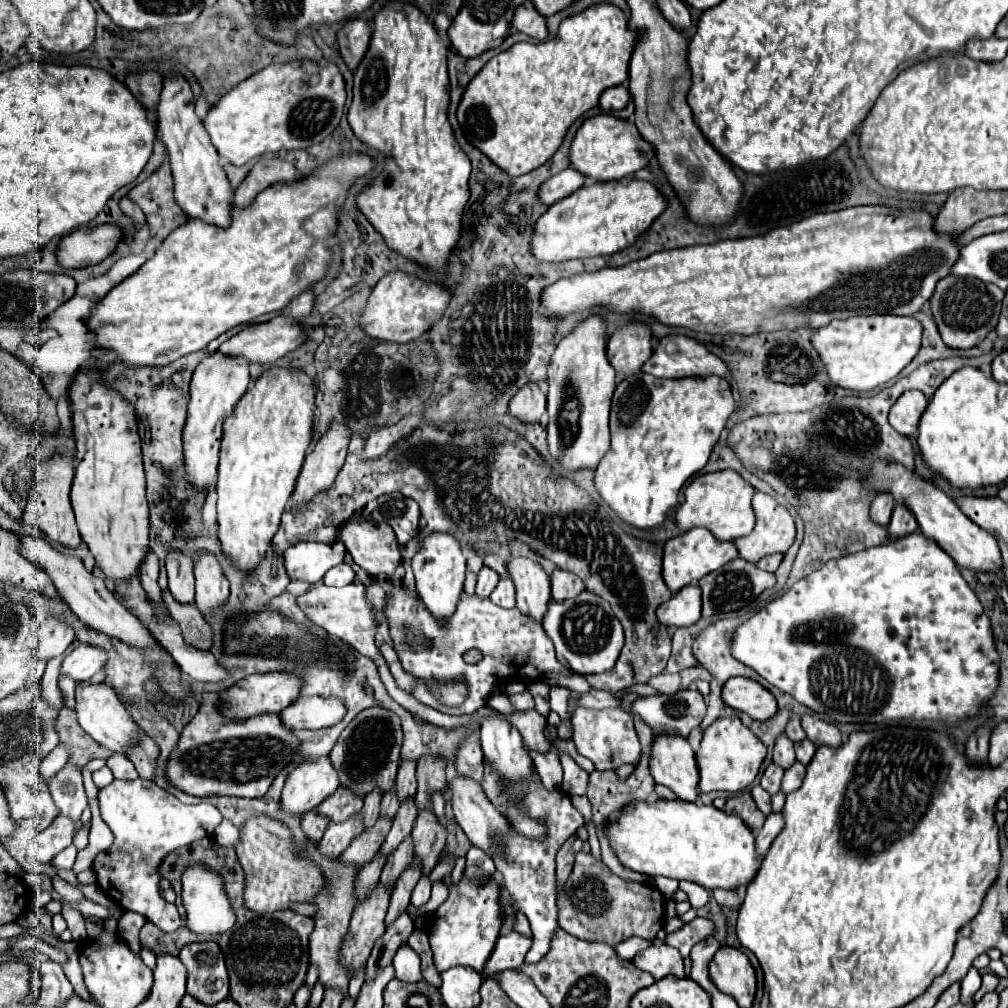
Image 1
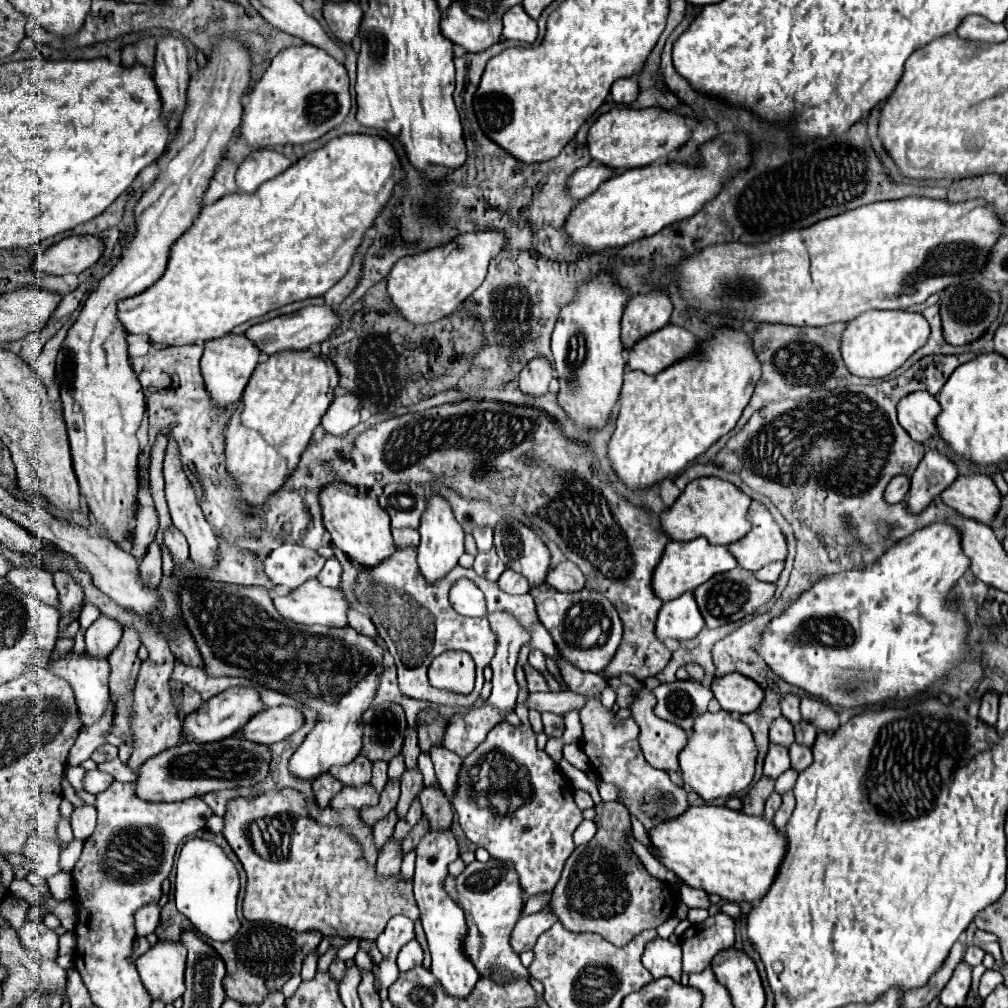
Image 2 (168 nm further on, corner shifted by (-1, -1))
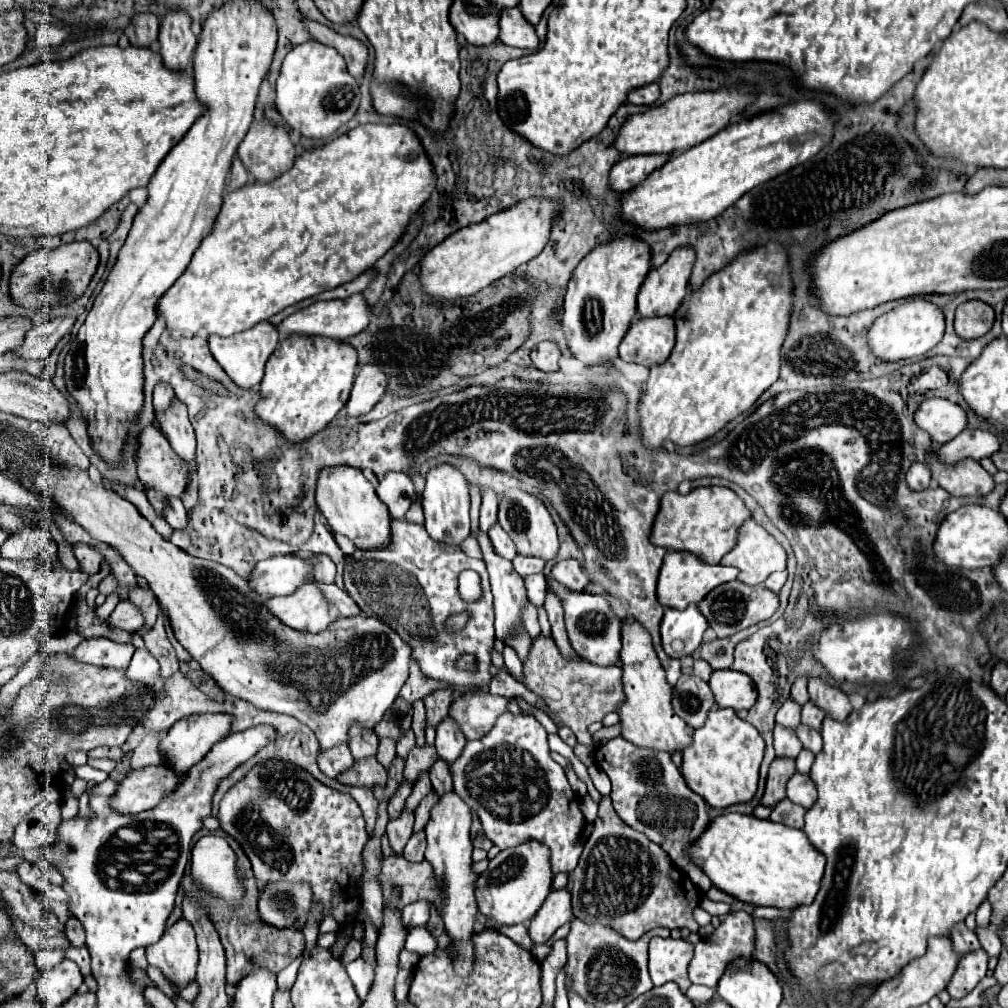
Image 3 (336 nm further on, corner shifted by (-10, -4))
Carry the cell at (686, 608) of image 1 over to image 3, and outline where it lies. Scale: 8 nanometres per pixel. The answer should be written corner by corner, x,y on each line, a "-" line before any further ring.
691,605
683,611
665,609
661,621
661,639
665,653
675,659
689,657
701,645
705,629
707,621
703,619
697,605

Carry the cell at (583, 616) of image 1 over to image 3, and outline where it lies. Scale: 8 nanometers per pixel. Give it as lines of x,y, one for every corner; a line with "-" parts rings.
551,581
551,587
563,601
565,609
565,623
567,623
567,635
569,641
583,659
599,665
611,665
619,661
619,651
621,651
621,619
611,611
609,603
599,597
599,595
589,595
589,593
577,593
569,591
557,581

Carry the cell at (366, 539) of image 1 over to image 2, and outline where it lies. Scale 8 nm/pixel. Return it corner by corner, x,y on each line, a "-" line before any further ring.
332,484
330,488
322,490
320,504
322,504
324,528
330,532
332,542
360,566
374,568
396,552
390,534
390,518
378,506
378,502
368,496
368,492
350,488
346,484

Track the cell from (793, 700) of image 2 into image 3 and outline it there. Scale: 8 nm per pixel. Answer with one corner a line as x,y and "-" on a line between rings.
803,677
795,679
795,683
793,683
793,687
791,687
791,697
793,697
797,703
801,703
801,705
805,705
805,703
809,701
807,679
803,679

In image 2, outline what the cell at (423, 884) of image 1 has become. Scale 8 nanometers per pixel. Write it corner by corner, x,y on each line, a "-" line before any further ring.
450,830
428,832
422,838
422,844
418,846
418,852
416,852
416,874
412,882
414,882
414,896
422,914
420,920
422,920
422,926
428,938
428,948
432,954
430,972
438,978
446,994
454,998
466,998
474,990
480,976
476,968
470,964
470,960
464,958
464,952
462,952
462,936
466,934
464,912
462,908
458,908
458,904
454,904
446,896
442,888
442,880
448,876
448,864
454,862
456,858
458,858
458,846

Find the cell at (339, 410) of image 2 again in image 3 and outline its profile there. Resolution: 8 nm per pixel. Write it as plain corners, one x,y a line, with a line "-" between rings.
373,363
361,365
351,389
351,397
345,405
345,413
349,417
369,413
385,393
385,387
387,387
387,375
381,371
379,365

